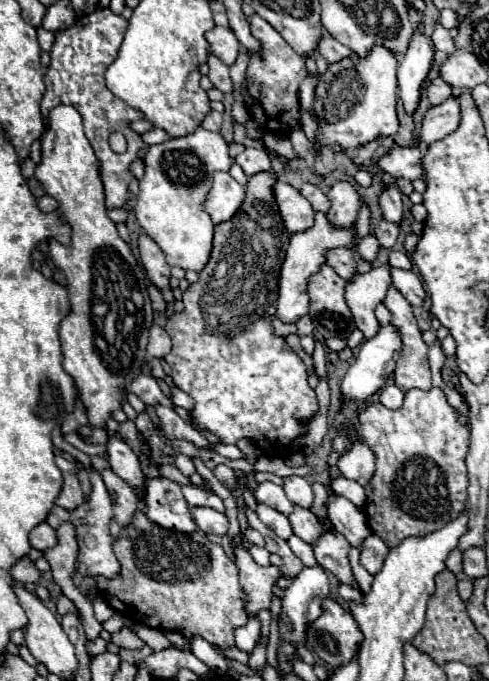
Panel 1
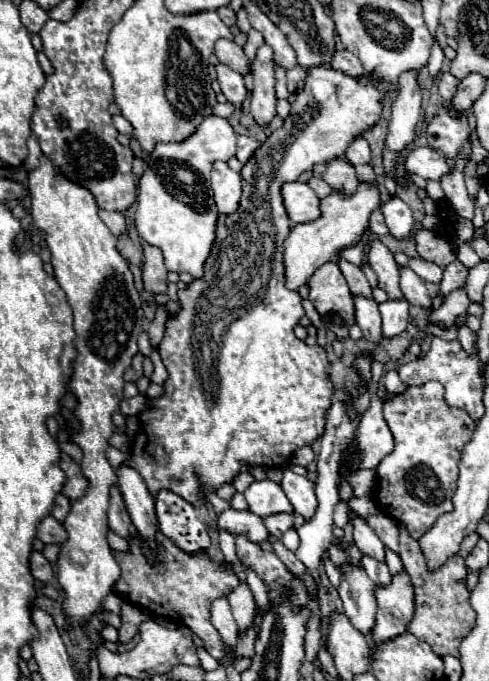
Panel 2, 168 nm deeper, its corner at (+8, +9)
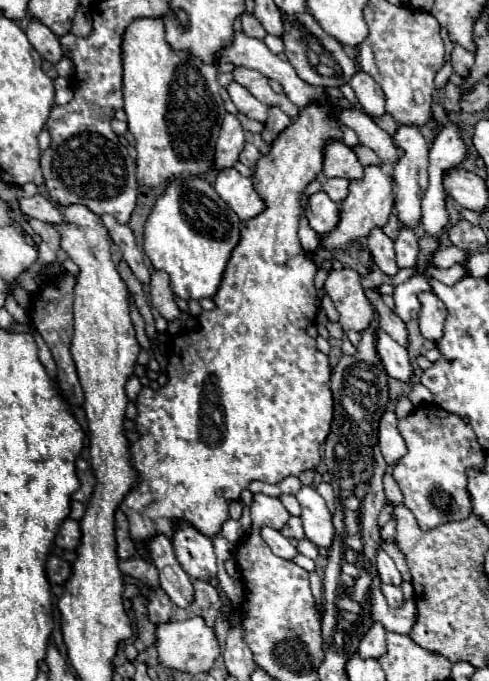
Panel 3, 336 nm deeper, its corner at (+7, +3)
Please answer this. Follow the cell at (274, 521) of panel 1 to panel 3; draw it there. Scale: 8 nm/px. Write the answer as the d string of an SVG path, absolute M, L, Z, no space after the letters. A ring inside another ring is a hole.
M290 517L280 533L288 539L296 539L296 541L304 539L304 529L302 529L302 523L300 523L300 517Z

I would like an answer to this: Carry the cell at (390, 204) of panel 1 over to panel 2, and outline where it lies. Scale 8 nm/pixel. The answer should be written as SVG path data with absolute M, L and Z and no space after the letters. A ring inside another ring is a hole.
M393 195L389 201L383 201L381 213L385 215L385 223L393 237L397 237L397 239L411 237L413 217L411 217L411 209L407 207L407 203L403 199Z

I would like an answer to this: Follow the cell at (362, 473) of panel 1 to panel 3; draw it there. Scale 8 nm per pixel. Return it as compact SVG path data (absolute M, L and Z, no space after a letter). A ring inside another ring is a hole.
M386 411L380 419L380 437L378 437L382 455L388 463L396 463L400 457L406 455L406 443L398 431L398 417L394 411Z

